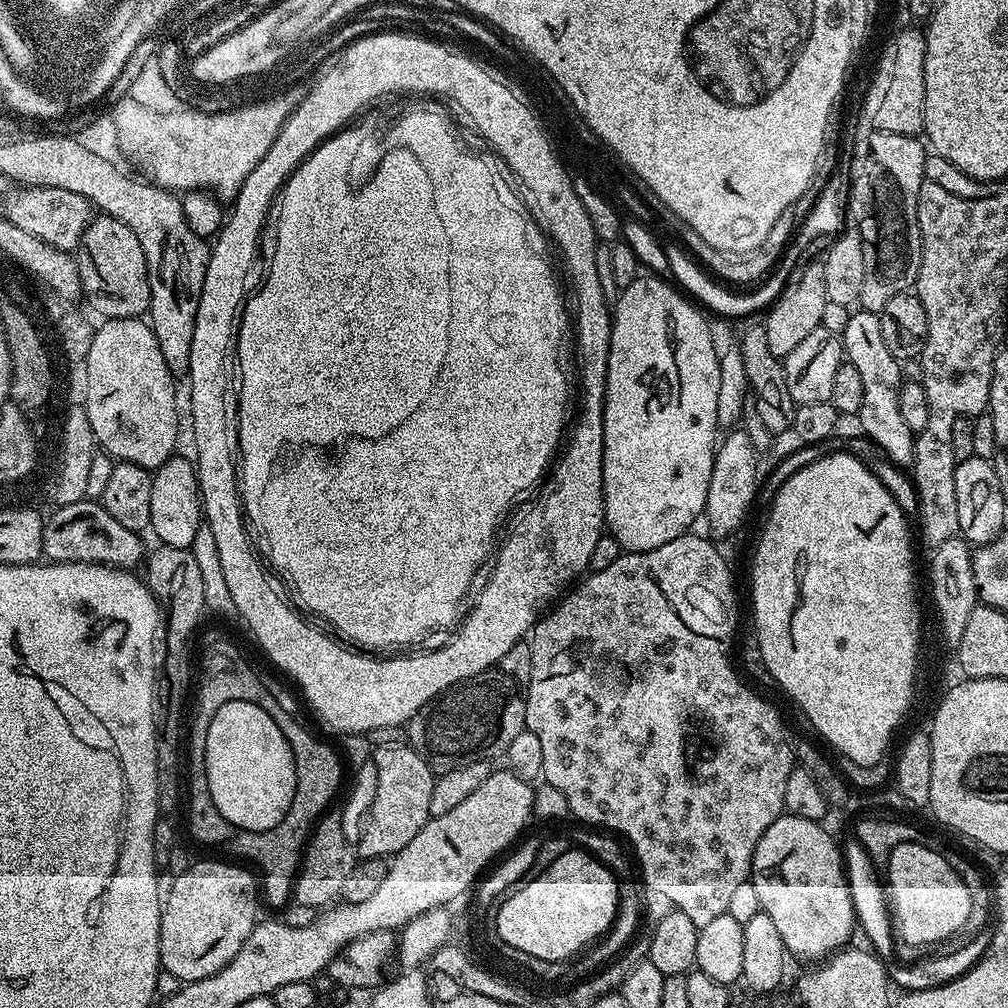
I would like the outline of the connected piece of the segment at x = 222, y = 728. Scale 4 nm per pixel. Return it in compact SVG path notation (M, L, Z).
M227 702L215 714L206 735L205 772L214 806L236 830L270 830L294 798L296 767L292 747L270 715L252 702Z

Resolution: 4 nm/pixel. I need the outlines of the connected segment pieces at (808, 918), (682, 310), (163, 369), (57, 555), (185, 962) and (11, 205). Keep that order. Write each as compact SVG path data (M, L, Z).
M782 815L762 834L752 859L750 877L758 890L761 912L774 921L793 957L820 962L843 949L857 923L841 849L817 821Z
M644 274L637 278L632 285L622 289L614 300L612 333L610 334L610 362L608 363L606 394L604 395L602 490L604 491L604 522L607 531L620 543L624 552L645 552L654 550L666 542L674 542L674 538L685 535L691 529L688 527L696 519L699 521L703 517L706 494L710 490L710 474L714 470L714 458L718 447L718 435L716 436L716 432L718 433L716 423L718 418L718 374L720 373L718 344L712 341L712 332L708 329L706 318L708 316L687 295L681 294L671 283L669 284L663 284L662 281Z
M105 319L101 328L92 334L88 359L85 360L89 390L86 394L86 411L90 418L90 430L97 445L112 457L113 461L142 466L149 470L161 466L174 455L176 431L180 428L180 416L176 413L176 384L158 350L158 338L154 338L151 323L143 319Z
M82 499L73 504L62 504L55 509L57 512L52 517L44 520L44 537L42 546L44 547L43 555L49 561L57 564L86 564L95 562L97 564L107 564L113 568L122 568L125 570L135 569L136 563L143 561L146 556L146 547L140 539L141 533L134 530L126 530L114 514L110 514L104 509L103 503L95 500Z
M220 860L189 863L185 872L174 877L169 888L167 885L160 909L160 967L182 982L201 980L210 978L210 974L218 974L218 970L225 968L234 958L234 954L242 950L242 942L246 942L246 938L250 938L250 934L256 929L257 877L247 867L236 862L231 863L223 864Z
M24 186L16 190L16 193L14 192L7 197L9 200L6 219L10 223L66 253L71 253L79 245L82 234L94 215L93 205L86 197L82 194L74 194L74 190L62 190L61 188Z

